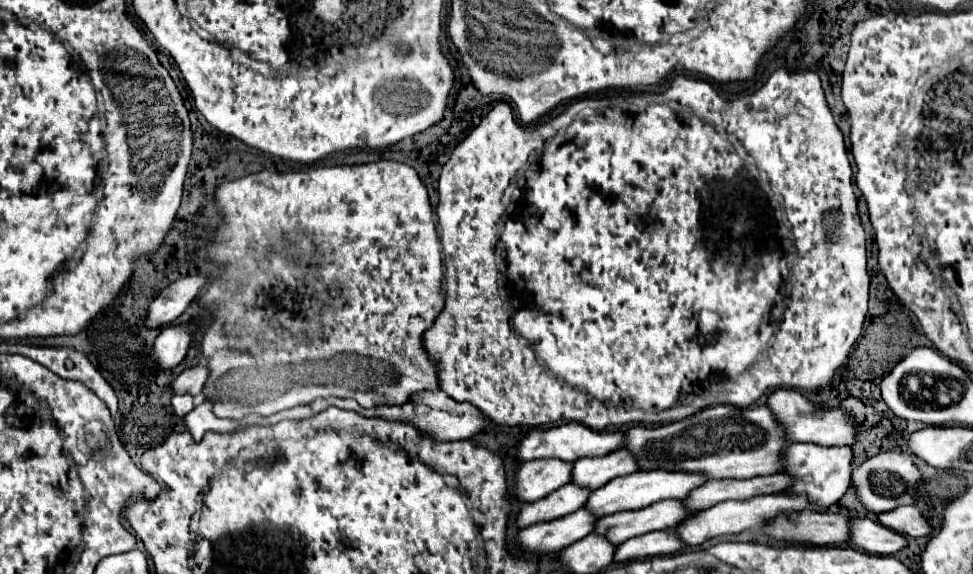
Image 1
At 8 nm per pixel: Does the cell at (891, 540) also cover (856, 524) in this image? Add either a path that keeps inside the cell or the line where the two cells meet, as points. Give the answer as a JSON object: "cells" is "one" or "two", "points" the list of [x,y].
{"cells":"one","points":[[874,538]]}

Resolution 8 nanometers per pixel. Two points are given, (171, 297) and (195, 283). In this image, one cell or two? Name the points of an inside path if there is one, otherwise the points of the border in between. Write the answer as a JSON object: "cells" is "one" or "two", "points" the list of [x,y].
{"cells":"one","points":[[183,291]]}

